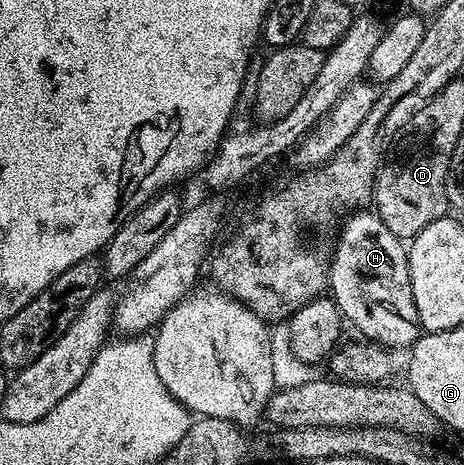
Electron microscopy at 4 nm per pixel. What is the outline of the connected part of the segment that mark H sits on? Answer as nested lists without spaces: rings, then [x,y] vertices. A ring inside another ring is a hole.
[[[359,210],[354,214],[346,217],[347,225],[343,228],[343,237],[339,240],[339,245],[334,245],[333,259],[331,262],[331,271],[329,273],[329,292],[336,304],[339,306],[339,311],[343,314],[343,319],[348,325],[351,324],[360,332],[362,339],[367,342],[374,342],[388,350],[394,348],[403,348],[403,350],[410,349],[411,345],[419,339],[421,329],[419,326],[419,319],[417,318],[417,308],[413,302],[413,294],[411,293],[411,283],[409,282],[409,268],[407,266],[407,248],[404,241],[398,240],[391,231],[384,224],[379,221],[378,215],[371,210]]]

